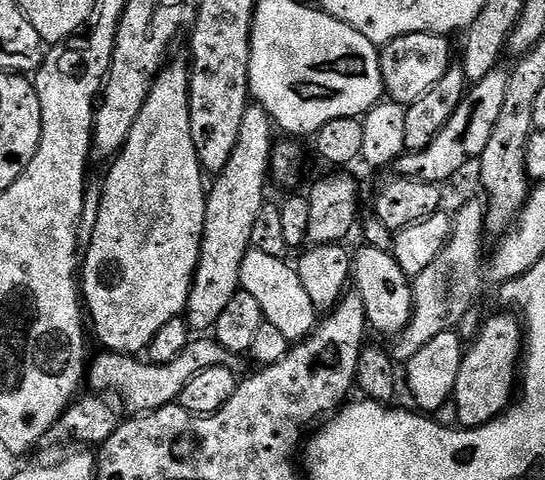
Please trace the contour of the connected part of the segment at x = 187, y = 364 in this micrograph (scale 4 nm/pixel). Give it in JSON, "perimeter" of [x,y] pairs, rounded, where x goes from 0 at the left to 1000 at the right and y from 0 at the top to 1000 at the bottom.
{"perimeter":[[[382,702],[382,706],[352,704],[341,727],[325,744],[317,744],[306,756],[286,756],[268,752],[261,756],[261,746],[240,735],[220,735],[206,727],[191,729],[191,740],[182,740],[165,750],[163,756],[163,798],[176,817],[213,819],[235,850],[242,848],[242,858],[268,860],[286,856],[303,844],[323,838],[334,825],[336,813],[354,794],[361,777],[376,769],[411,763],[413,729],[400,706]]]}

